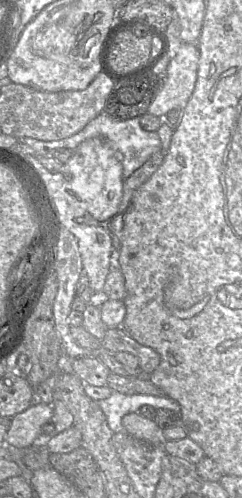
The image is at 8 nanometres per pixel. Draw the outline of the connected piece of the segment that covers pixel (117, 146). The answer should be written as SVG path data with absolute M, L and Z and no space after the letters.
M103 111L96 118L91 120L80 132L73 136L56 140L41 141L33 138L22 139L20 143L30 147L37 156L52 157L53 153L61 149L75 150L83 141L91 138L100 138L105 140L114 151L117 151L117 157L123 166L124 180L130 177L139 169L154 153L162 149L160 137L156 131L146 131L142 129L140 117L128 120L116 120L107 112Z

